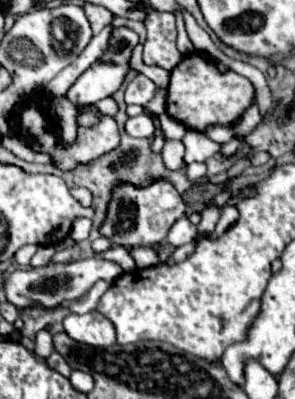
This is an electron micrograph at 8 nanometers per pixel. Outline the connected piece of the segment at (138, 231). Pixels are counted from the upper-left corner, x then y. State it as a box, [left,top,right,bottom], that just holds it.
[101,181,185,247]

